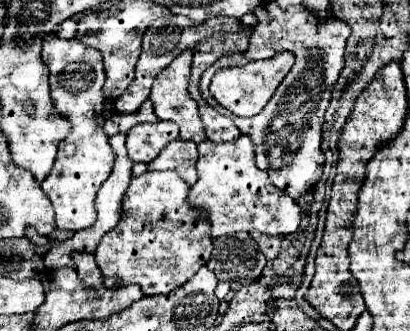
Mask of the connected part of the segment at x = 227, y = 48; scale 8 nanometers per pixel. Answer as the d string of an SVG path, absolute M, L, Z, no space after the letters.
M228 34L228 36L218 36L218 38L208 38L194 50L194 64L192 64L192 76L190 76L190 94L194 98L200 98L200 104L206 104L200 96L198 82L200 76L208 66L212 66L216 60L222 56L230 56L236 52L246 52L248 50L248 38L244 34Z

